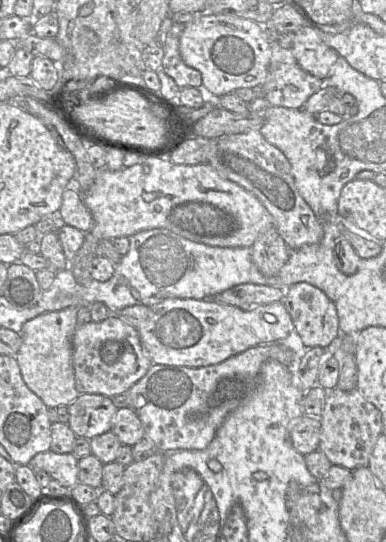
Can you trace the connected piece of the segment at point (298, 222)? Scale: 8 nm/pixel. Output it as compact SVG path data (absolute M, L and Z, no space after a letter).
M259 129L222 135L210 151L207 162L221 175L254 194L274 218L274 226L291 250L318 243L323 237L322 223L299 193L291 165L284 153L269 143Z

